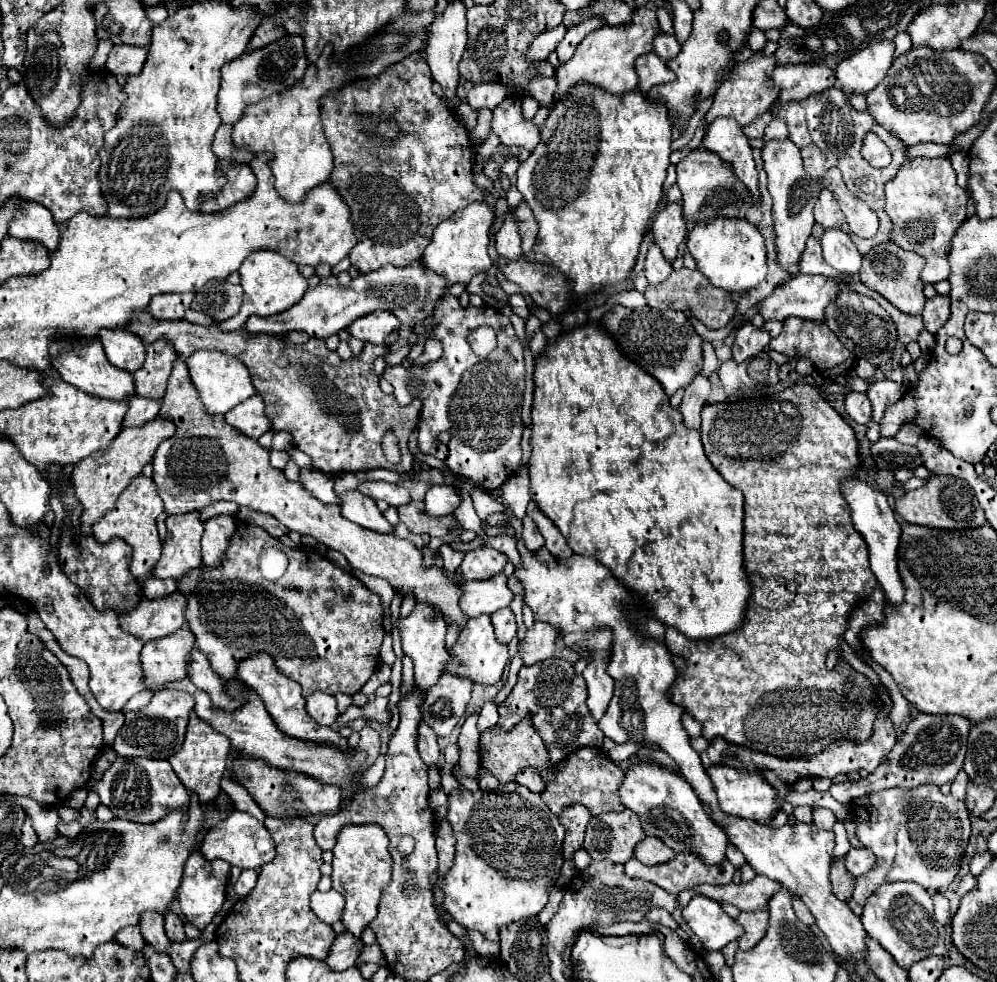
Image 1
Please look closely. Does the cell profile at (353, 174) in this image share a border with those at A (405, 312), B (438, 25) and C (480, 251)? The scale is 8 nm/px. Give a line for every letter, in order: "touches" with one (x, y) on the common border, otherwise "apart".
A: touches (390, 264)
B: touches (429, 69)
C: touches (445, 220)

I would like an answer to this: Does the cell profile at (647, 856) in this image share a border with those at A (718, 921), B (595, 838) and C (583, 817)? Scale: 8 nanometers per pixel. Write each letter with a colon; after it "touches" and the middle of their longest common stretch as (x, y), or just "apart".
A: apart
B: touches (636, 845)
C: apart

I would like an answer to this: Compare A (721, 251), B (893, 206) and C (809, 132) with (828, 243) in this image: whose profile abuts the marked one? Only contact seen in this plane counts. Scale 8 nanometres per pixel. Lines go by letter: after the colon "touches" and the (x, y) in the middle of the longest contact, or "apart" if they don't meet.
A: apart
B: apart
C: touches (848, 236)

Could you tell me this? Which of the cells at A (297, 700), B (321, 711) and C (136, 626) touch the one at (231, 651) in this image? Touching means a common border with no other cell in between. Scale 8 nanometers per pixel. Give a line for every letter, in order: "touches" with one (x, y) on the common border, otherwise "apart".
A: touches (274, 666)
B: touches (321, 691)
C: touches (185, 606)

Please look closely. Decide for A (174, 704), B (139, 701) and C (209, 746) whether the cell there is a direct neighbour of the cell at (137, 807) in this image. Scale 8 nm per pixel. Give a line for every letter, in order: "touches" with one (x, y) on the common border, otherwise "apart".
A: touches (142, 757)
B: apart
C: touches (178, 777)

